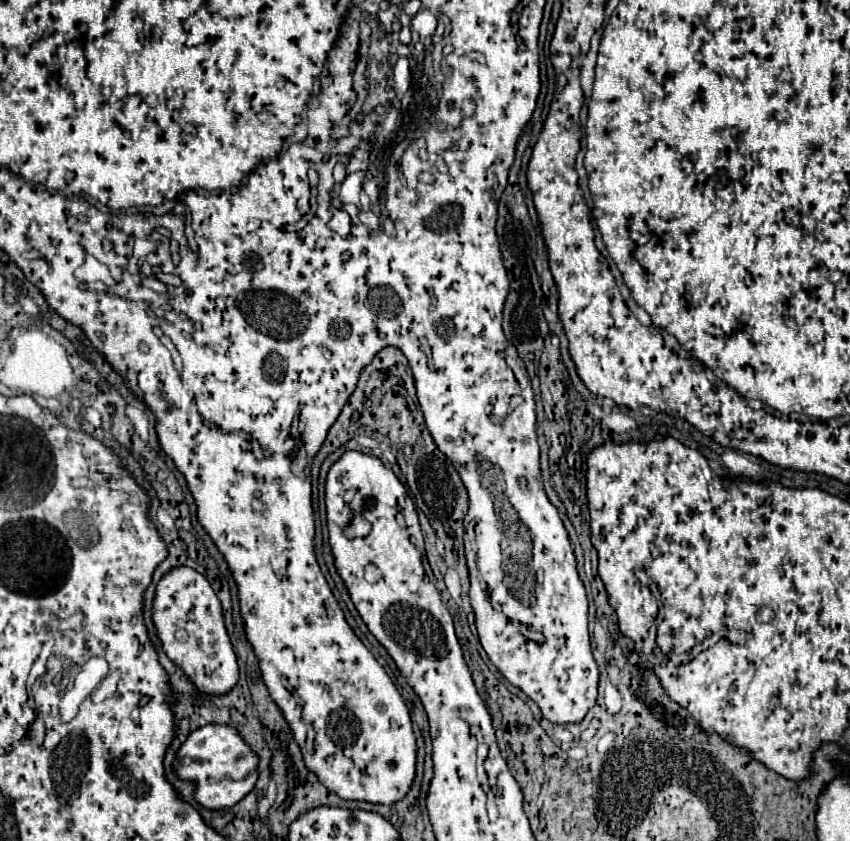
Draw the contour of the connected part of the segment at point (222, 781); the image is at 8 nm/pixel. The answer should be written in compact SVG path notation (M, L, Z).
M208 724L202 726L182 742L176 752L176 774L180 780L190 780L196 784L194 798L204 808L232 808L242 800L258 780L258 756L240 738L238 730L232 726Z

